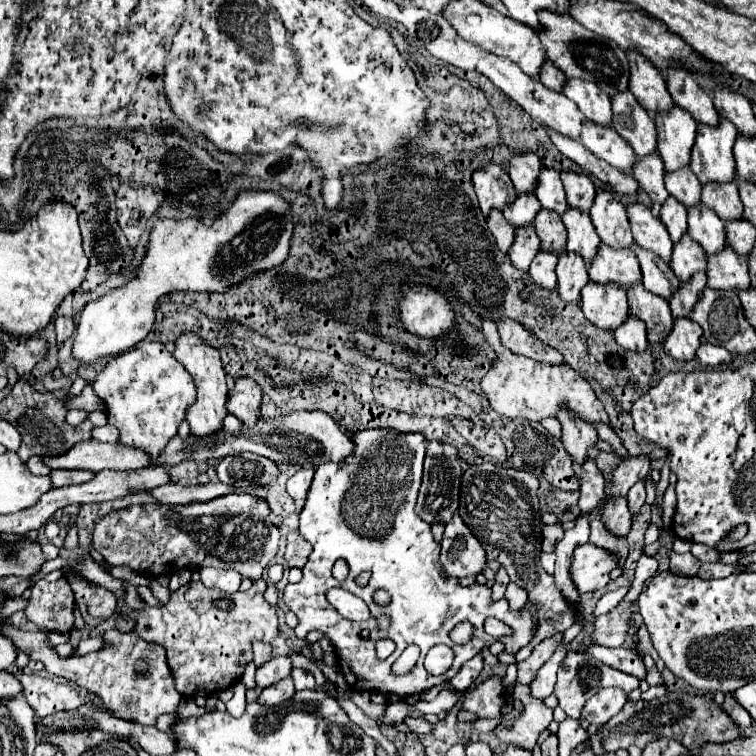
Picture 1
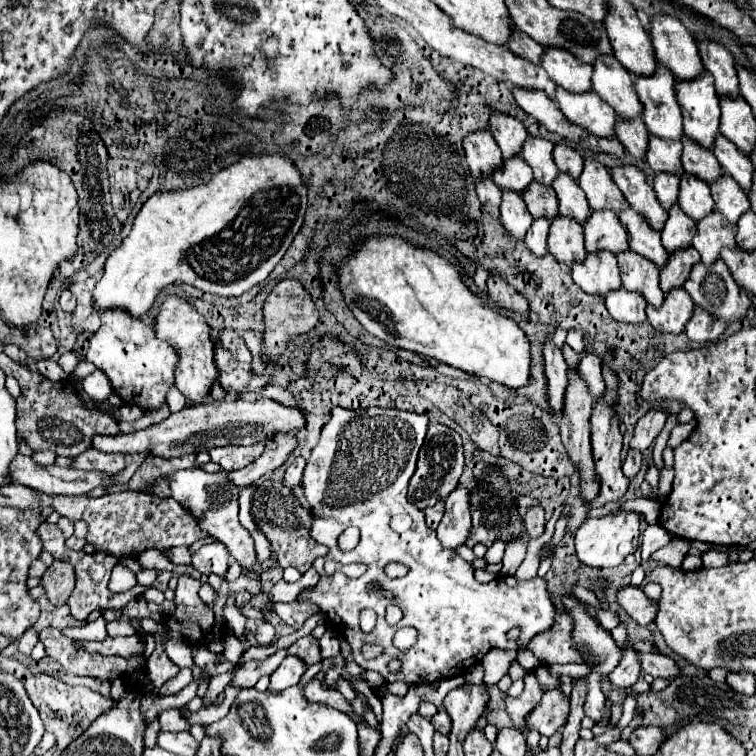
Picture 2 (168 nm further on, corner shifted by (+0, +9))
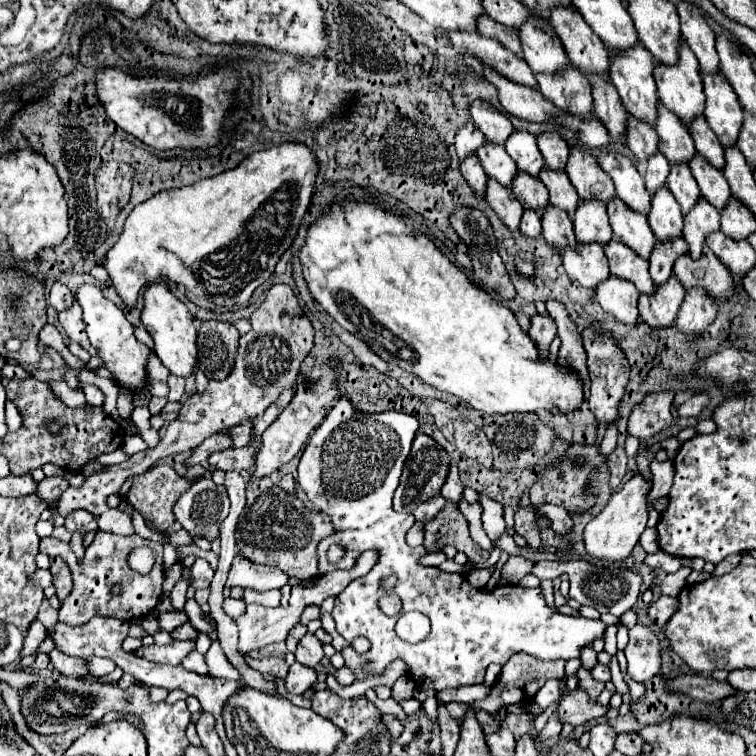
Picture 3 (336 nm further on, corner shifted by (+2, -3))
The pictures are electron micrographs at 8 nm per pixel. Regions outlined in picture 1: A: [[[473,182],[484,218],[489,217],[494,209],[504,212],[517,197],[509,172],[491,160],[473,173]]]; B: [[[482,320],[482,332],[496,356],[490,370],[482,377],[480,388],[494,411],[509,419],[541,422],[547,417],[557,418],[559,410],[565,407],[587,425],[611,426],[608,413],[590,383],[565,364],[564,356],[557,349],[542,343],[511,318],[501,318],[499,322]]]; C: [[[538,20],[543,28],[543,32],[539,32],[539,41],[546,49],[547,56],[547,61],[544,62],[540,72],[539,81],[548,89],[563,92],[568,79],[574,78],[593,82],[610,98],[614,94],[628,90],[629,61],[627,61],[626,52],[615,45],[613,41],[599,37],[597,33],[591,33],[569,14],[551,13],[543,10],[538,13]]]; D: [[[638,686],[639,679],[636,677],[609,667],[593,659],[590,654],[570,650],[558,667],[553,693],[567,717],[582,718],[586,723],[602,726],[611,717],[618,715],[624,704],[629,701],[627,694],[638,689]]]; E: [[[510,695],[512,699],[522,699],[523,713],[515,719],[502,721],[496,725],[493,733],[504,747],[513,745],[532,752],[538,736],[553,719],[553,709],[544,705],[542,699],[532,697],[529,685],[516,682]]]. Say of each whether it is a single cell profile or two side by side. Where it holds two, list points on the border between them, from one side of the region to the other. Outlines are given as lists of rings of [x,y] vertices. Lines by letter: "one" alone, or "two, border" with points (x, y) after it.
A: one
B: two, border (497, 322), (496, 328), (501, 343), (514, 353), (528, 356), (540, 362), (564, 364)
C: two, border (547, 60), (550, 60), (569, 77)
D: two, border (627, 693), (617, 686), (600, 688), (583, 705), (579, 714), (580, 717)
E: one

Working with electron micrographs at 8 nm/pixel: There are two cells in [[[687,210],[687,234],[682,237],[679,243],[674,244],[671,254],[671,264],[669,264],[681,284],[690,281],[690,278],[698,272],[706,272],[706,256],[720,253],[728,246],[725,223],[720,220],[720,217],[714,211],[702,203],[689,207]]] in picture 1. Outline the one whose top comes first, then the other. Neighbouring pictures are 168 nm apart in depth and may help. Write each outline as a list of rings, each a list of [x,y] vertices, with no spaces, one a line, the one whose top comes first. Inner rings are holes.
[[[702,203],[687,210],[687,235],[700,244],[707,255],[714,255],[726,249],[728,240],[725,223],[720,217]]]
[[[685,234],[674,244],[669,266],[681,284],[687,283],[696,273],[707,271],[706,256],[704,248]]]

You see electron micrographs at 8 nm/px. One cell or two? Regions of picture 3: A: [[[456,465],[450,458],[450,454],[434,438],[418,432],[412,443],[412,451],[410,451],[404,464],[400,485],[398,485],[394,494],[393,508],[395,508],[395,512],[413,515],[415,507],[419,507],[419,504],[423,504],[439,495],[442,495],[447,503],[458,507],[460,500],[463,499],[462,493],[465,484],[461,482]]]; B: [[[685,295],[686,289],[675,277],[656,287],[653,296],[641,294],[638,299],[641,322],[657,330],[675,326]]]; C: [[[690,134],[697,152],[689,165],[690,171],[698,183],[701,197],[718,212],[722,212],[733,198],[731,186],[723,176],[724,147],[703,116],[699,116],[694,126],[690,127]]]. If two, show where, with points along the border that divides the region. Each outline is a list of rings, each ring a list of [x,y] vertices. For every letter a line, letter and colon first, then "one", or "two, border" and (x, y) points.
A: two, border (453, 462), (439, 490), (440, 494)
B: one
C: two, border (696, 153), (709, 162), (722, 171)

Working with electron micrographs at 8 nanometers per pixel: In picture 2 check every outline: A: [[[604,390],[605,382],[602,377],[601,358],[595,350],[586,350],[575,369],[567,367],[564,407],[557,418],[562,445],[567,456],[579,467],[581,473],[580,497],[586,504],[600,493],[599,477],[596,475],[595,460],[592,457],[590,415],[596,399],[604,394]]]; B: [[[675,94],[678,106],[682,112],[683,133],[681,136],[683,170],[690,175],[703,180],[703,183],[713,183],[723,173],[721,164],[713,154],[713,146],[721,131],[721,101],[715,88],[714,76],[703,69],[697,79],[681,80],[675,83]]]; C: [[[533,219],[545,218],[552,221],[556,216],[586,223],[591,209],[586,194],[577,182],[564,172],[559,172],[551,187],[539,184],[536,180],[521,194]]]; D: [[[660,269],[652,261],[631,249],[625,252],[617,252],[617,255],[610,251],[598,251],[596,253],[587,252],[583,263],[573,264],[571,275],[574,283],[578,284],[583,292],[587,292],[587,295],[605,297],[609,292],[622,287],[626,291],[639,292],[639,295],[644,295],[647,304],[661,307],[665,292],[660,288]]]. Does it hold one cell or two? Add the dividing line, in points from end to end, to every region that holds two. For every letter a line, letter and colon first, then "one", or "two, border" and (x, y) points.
A: two, border (578, 366), (578, 370), (591, 396), (595, 400)
B: two, border (684, 133), (692, 141), (711, 150)
C: two, border (551, 186), (558, 202), (559, 214)
D: two, border (616, 255), (615, 260), (619, 269), (622, 286)

